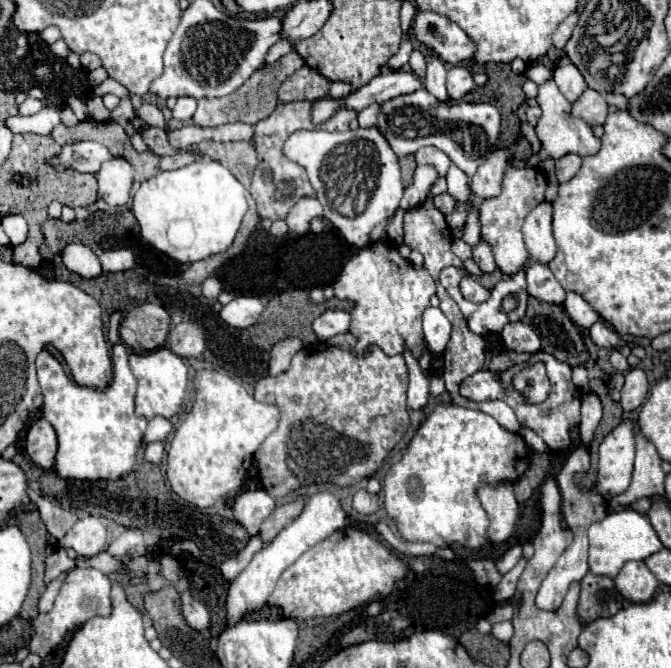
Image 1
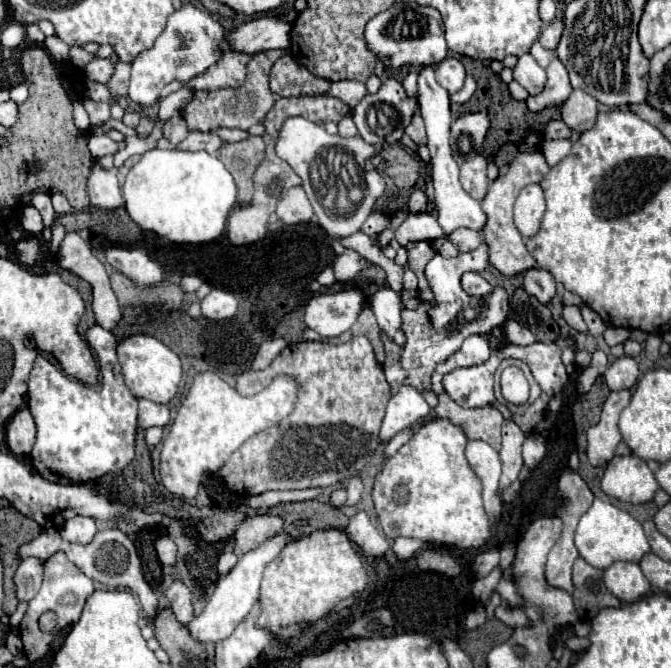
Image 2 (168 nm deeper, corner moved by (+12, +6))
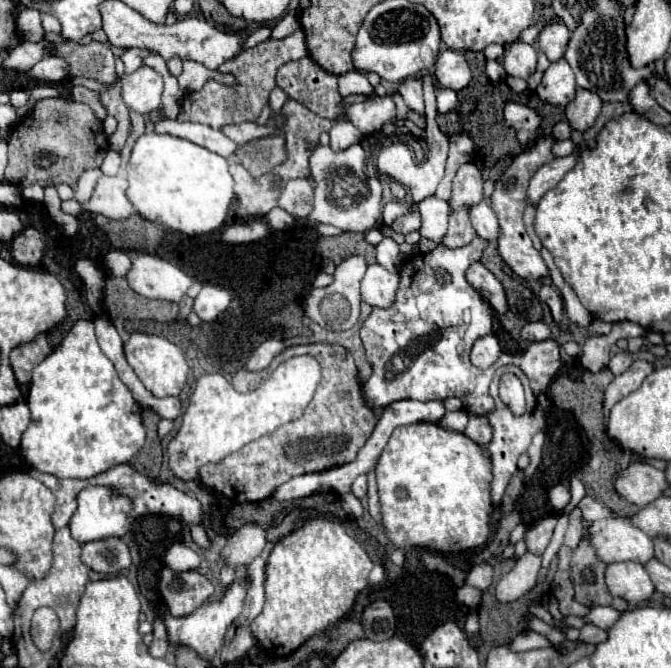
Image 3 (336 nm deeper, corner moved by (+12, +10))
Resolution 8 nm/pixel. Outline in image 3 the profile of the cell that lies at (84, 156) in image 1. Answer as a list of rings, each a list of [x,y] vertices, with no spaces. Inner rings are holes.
[[[162,120],[154,126],[156,132],[162,134],[172,134],[172,136],[180,136],[186,138],[194,144],[200,144],[204,148],[208,148],[210,152],[216,152],[224,158],[230,158],[236,154],[238,144],[234,140],[230,140],[228,136],[222,134],[222,130],[214,130],[210,126],[204,124],[194,124],[194,122],[178,122],[178,120]]]

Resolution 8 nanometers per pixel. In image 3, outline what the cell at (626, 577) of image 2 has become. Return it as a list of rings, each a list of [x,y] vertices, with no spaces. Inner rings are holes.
[[[638,562],[608,564],[606,586],[612,596],[620,596],[632,606],[650,600],[654,594],[654,584],[644,566]]]

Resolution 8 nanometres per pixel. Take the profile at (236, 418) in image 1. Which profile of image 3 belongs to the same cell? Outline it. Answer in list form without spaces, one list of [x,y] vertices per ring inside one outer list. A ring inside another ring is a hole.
[[[294,356],[282,362],[270,378],[256,390],[240,394],[222,374],[204,374],[198,378],[182,426],[168,446],[170,470],[182,480],[196,480],[198,470],[208,462],[220,462],[238,452],[252,440],[258,440],[278,426],[300,418],[310,404],[320,382],[320,364],[312,356]]]

